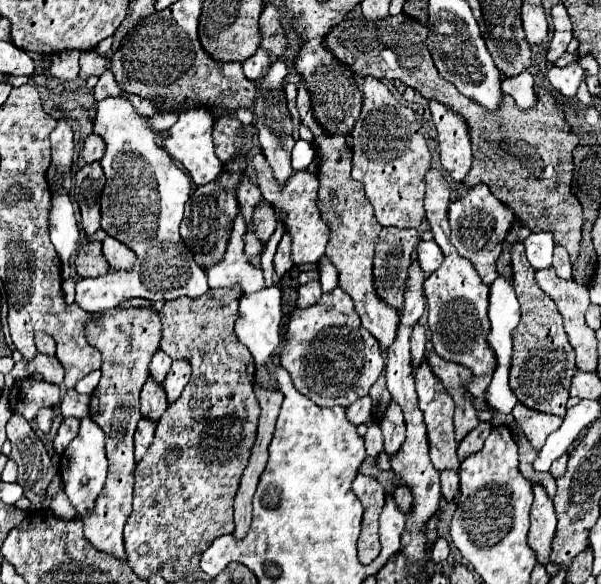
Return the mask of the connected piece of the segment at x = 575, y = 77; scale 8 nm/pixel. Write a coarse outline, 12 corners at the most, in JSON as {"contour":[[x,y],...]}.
{"contour":[[577,63],[551,67],[547,79],[573,99],[583,81]]}

